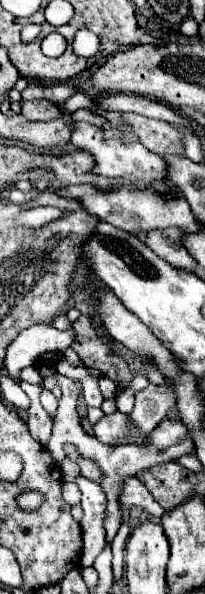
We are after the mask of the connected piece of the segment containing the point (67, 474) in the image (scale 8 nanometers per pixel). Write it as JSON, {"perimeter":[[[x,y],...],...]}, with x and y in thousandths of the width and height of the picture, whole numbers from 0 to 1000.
{"perimeter":[[[366,753],[371,768],[361,773],[322,768],[293,779],[288,786],[298,788],[302,808],[312,811],[366,811],[376,801],[390,800],[390,788],[380,785],[380,774],[400,771],[400,766]]]}

